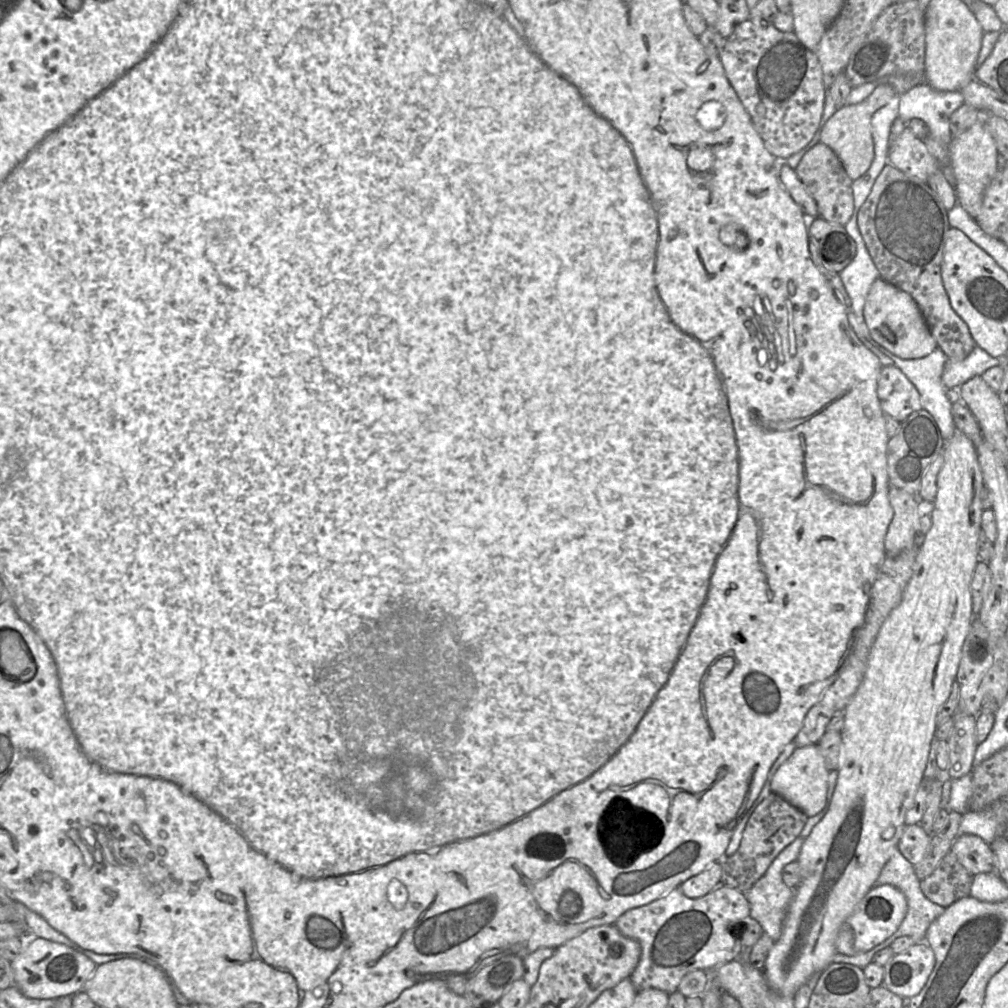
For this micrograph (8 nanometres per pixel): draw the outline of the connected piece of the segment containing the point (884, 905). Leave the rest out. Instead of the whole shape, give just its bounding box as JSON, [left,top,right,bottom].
[835,885,907,956]

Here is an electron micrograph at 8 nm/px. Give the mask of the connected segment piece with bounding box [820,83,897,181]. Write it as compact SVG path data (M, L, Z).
M881 83L862 102L854 105L846 104L838 109L823 126L820 142L835 152L852 181L862 176L869 169L874 158L874 144L871 133L872 115L895 98L896 95L897 93L891 85Z

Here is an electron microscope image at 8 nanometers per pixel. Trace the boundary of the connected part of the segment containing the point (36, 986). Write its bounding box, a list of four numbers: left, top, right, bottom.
[11,936,97,999]

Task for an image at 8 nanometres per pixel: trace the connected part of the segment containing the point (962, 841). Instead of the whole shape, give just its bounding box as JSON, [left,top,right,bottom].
[949,834,997,875]

